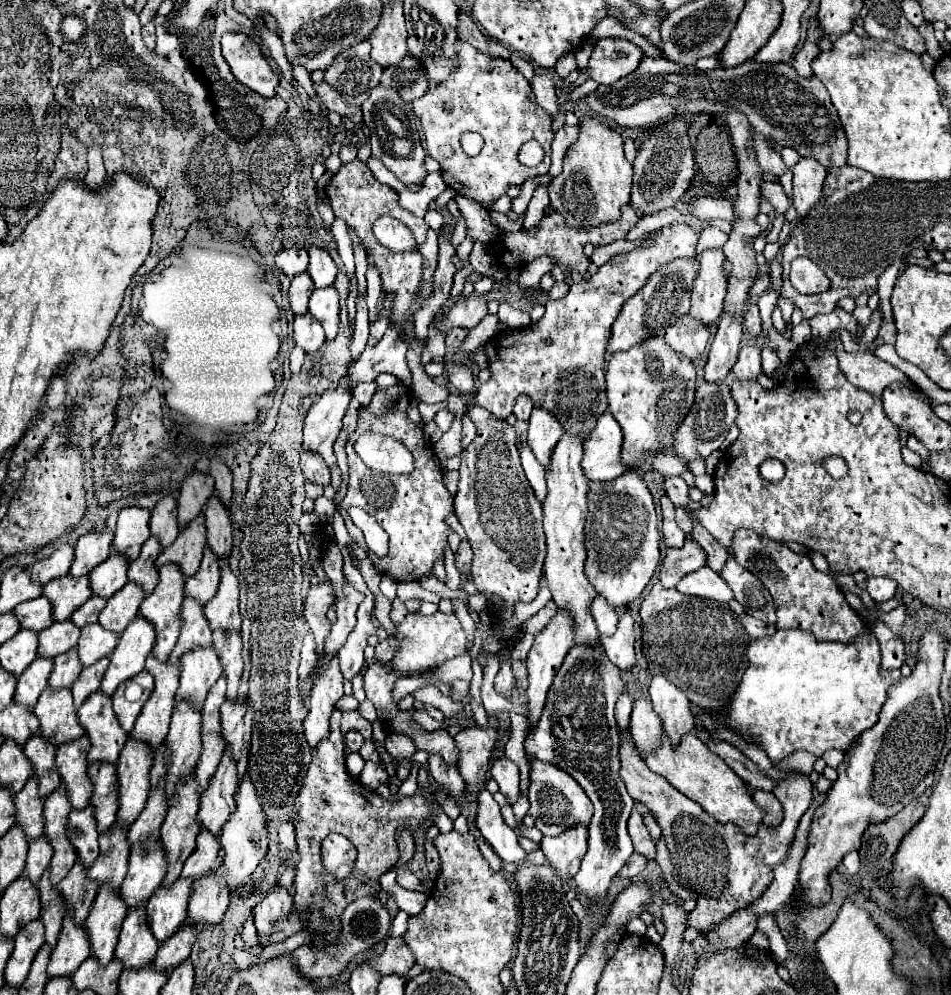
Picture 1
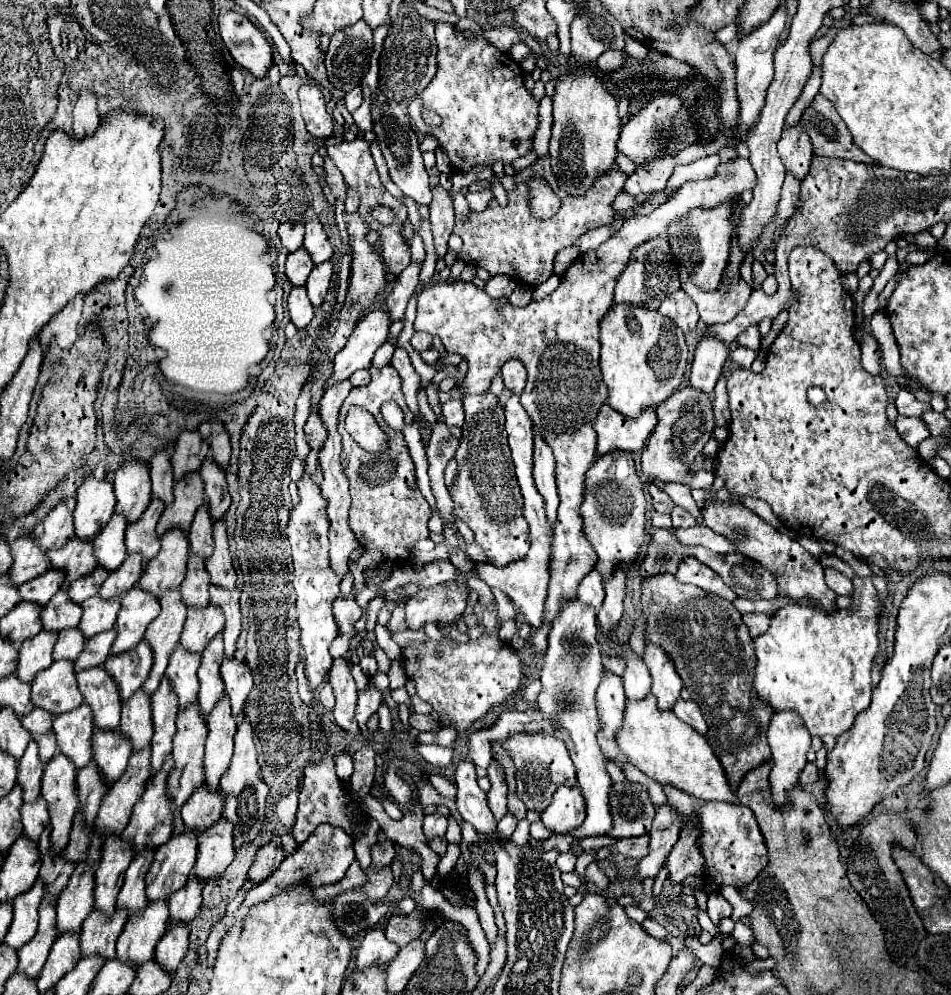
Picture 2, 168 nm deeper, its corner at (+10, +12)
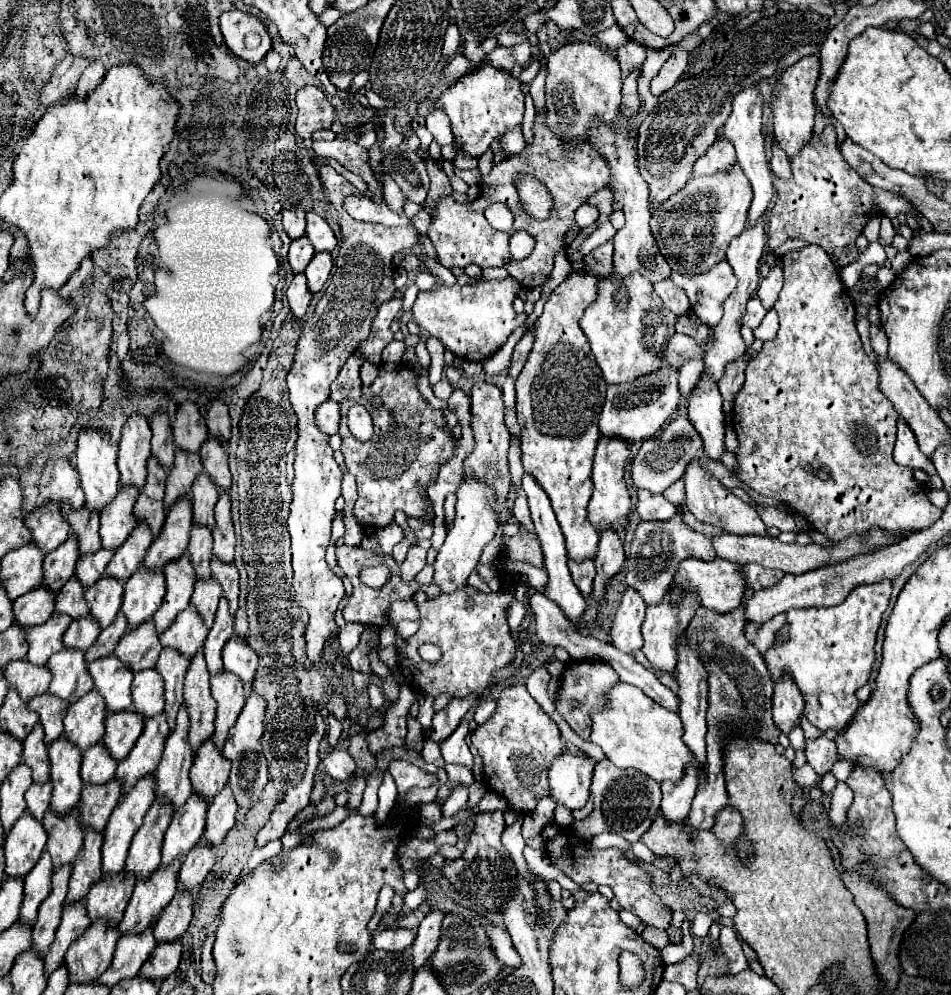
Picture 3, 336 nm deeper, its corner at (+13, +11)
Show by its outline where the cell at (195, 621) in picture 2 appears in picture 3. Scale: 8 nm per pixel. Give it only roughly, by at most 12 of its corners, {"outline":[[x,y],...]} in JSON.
{"outline":[[216,580],[194,584],[190,604],[212,628],[222,588]]}

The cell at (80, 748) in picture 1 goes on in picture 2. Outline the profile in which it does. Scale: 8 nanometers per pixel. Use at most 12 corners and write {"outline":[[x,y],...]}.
{"outline":[[83,703],[53,721],[57,745],[77,767],[91,761],[93,711]]}

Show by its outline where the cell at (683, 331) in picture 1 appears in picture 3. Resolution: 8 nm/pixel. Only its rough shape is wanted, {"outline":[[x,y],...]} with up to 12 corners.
{"outline":[[672,280],[654,284],[664,306],[676,316],[690,310],[688,296]]}

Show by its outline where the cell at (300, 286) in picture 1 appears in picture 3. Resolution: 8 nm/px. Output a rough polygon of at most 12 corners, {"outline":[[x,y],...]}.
{"outline":[[308,238],[292,240],[288,262],[302,274],[314,256]]}

